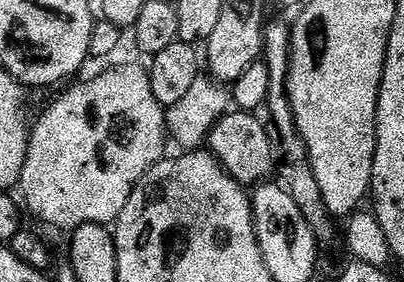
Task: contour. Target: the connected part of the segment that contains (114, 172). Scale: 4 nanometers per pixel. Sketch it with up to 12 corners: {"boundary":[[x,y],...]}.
{"boundary":[[144,66],[32,124],[19,184],[65,233],[116,224],[167,155]]}

